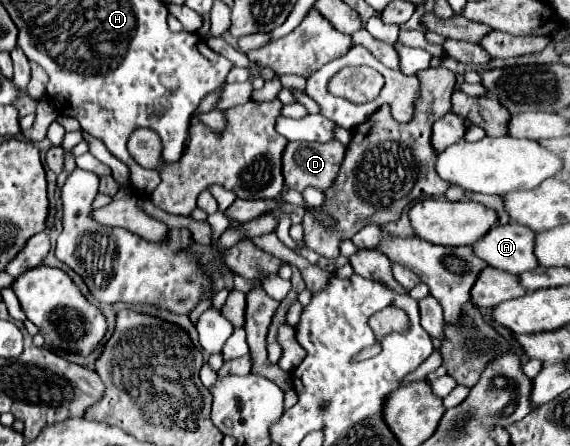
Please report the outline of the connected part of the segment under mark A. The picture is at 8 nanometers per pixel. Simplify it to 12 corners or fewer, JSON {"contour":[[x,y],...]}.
{"contour":[[491,228],[473,248],[489,266],[519,276],[539,266],[537,232]]}

